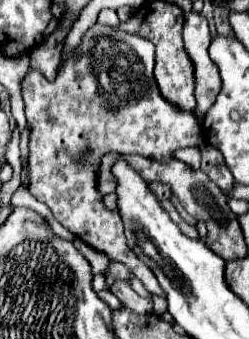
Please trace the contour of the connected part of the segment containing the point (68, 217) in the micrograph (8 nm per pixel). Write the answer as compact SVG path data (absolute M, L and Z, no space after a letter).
M96 23L86 31L82 45L62 65L54 81L46 81L38 71L30 71L22 81L22 97L26 103L26 119L30 125L30 165L28 165L30 193L38 201L46 203L54 213L54 219L62 223L70 233L80 237L84 243L90 243L90 247L94 247L96 251L106 253L112 261L124 263L144 283L146 291L166 297L154 273L128 247L124 237L124 223L120 221L120 211L106 209L102 195L98 193L96 181L96 169L104 153L126 151L138 153L152 161L168 163L174 159L172 153L176 149L204 143L202 127L196 121L196 117L192 117L190 111L170 105L170 101L162 97L152 69L154 45L150 41Z

